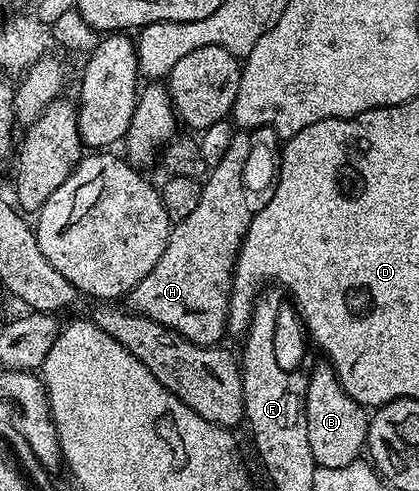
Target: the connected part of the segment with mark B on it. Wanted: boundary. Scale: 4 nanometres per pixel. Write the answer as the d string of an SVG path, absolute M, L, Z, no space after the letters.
M329 361L309 371L306 380L306 415L308 416L308 445L312 448L315 467L344 468L348 464L359 461L368 436L367 407L361 406L340 384L334 367Z

